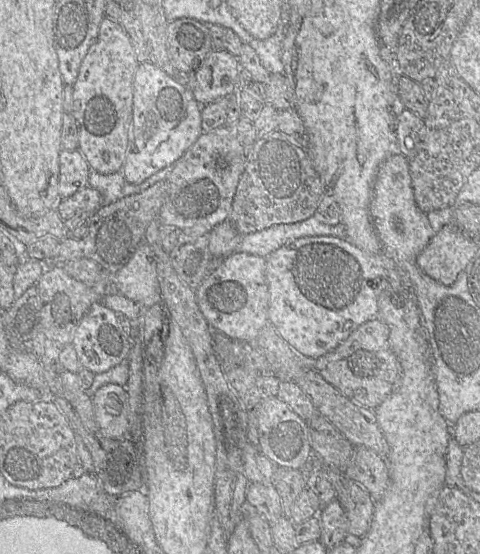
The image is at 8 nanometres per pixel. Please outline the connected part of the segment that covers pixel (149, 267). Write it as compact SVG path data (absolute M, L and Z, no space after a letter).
M141 243L128 262L112 274L116 292L145 308L163 304L155 255L151 247Z

